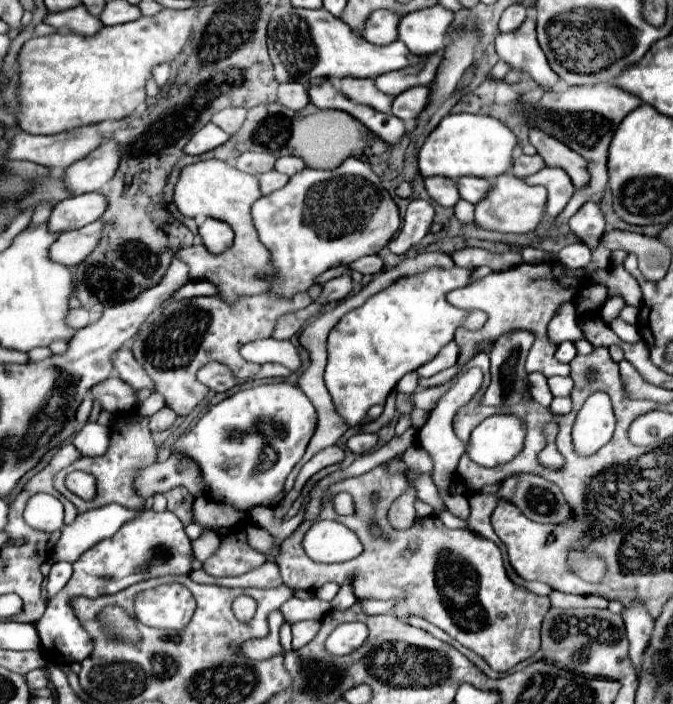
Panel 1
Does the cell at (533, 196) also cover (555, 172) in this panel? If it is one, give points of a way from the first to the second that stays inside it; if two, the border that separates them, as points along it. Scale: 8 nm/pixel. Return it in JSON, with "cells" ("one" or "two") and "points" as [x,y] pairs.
{"cells":"two","points":[[524,179],[527,185],[540,185],[547,190],[548,195],[546,198],[546,205],[544,208],[546,217]]}

